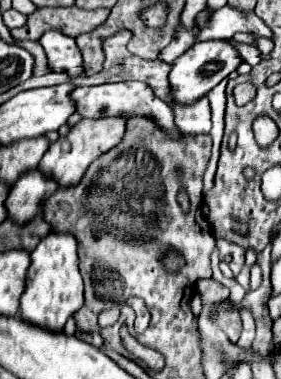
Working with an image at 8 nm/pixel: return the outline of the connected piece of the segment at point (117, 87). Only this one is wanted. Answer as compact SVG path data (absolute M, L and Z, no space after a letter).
M124 81L124 83L104 83L98 87L76 87L72 93L72 99L76 103L76 113L80 117L92 117L92 119L100 119L100 117L150 117L156 125L160 125L160 129L164 129L170 137L174 139L182 139L182 131L178 129L178 125L174 125L174 111L172 107L162 101L160 97L154 95L154 91L142 83L142 81Z

